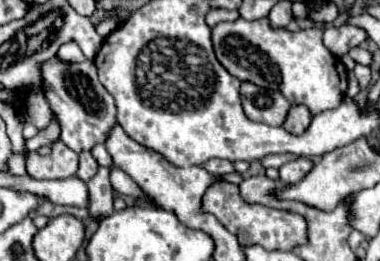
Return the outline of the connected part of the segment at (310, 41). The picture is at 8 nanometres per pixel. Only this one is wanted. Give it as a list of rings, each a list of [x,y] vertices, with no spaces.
[[[239,17],[233,23],[219,23],[213,27],[213,47],[217,59],[233,77],[281,91],[291,105],[303,103],[313,115],[339,107],[345,97],[347,69],[323,45],[323,31],[319,27],[287,31],[271,29],[265,17],[257,21]]]

